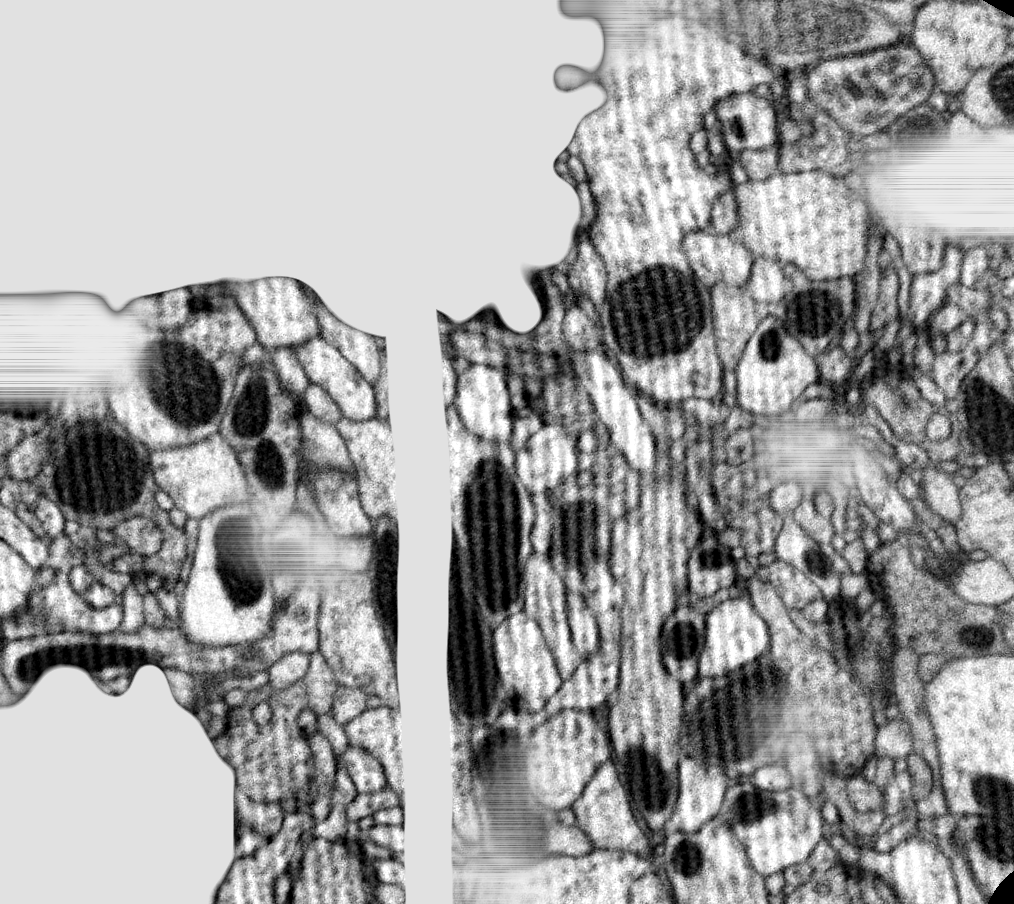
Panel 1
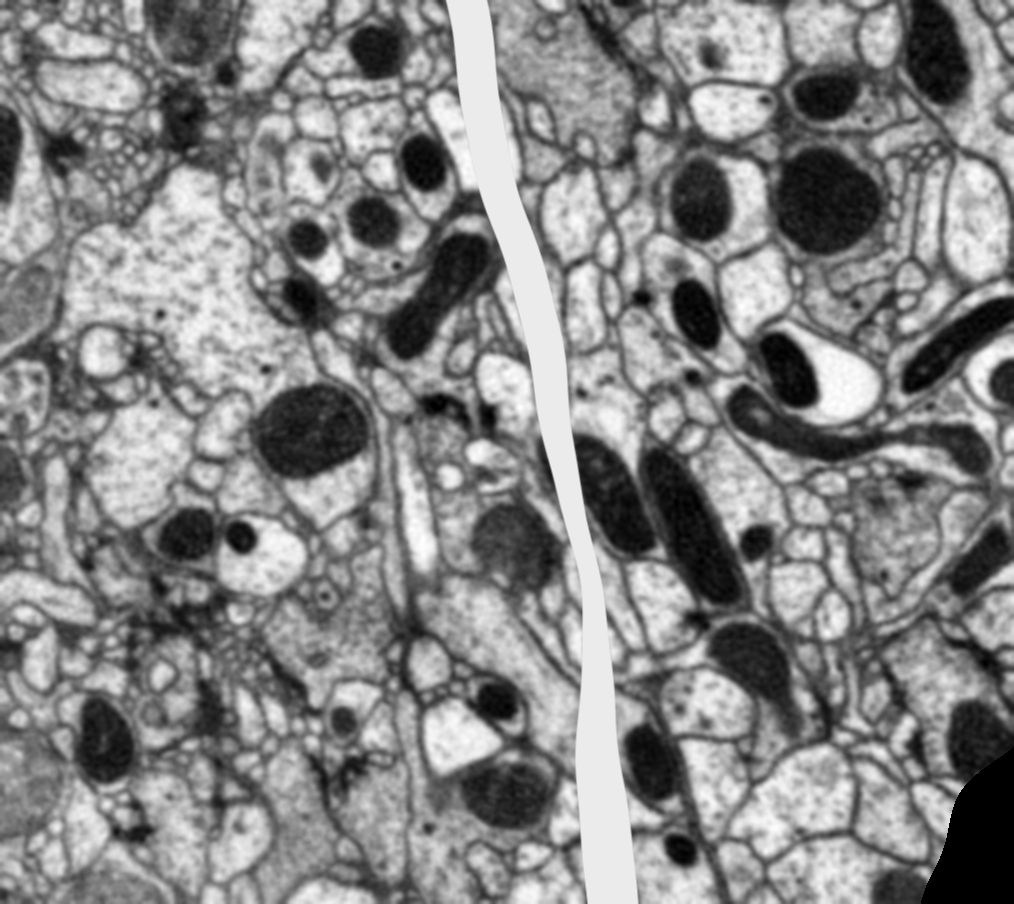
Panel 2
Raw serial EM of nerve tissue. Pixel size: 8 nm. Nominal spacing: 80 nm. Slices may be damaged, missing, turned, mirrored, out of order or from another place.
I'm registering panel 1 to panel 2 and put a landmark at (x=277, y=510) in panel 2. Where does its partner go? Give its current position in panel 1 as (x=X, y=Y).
(x=729, y=355)

